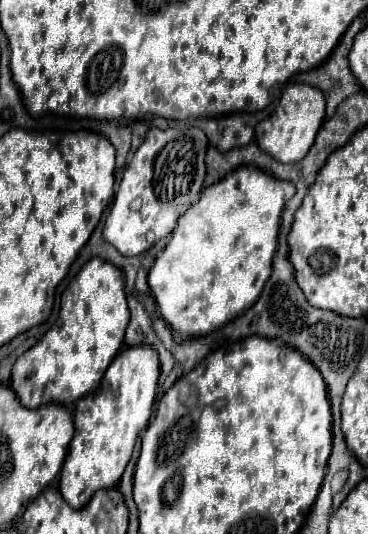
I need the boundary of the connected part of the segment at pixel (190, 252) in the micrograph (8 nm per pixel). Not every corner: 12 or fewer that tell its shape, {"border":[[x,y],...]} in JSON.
{"border":[[294,184],[204,188],[148,272],[178,340],[258,300]]}

